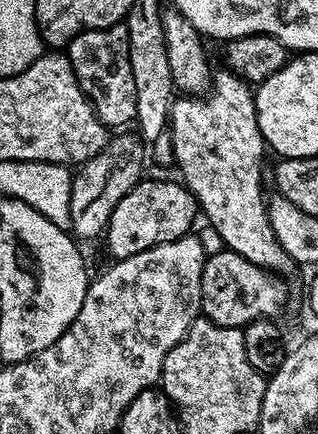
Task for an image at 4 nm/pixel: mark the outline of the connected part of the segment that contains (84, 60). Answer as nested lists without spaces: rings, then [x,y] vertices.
[[[123,22],[103,31],[84,31],[68,42],[66,54],[81,89],[95,104],[96,115],[109,129],[131,124],[136,117],[134,73],[130,73],[128,28]]]

